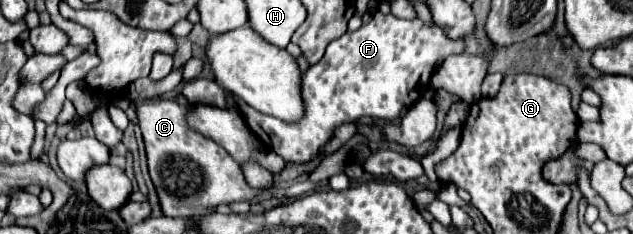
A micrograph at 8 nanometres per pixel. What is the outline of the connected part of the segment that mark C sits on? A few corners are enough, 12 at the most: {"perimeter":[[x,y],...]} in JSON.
{"perimeter":[[173,99],[137,107],[163,213],[251,201],[235,159]]}

